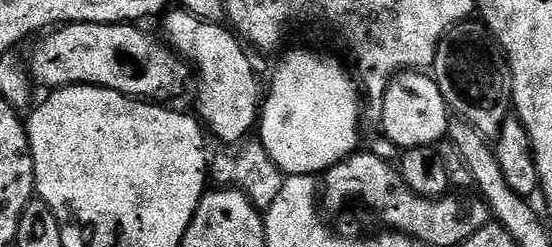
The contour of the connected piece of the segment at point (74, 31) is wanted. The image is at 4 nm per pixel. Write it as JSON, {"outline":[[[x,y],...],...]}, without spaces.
{"outline":[[[77,21],[64,24],[48,32],[32,51],[30,80],[36,86],[44,85],[47,91],[64,89],[67,85],[100,85],[126,97],[167,99],[163,97],[169,96],[183,77],[179,70],[180,58],[166,44],[158,45],[139,29],[142,28],[135,23],[98,25]]]}

